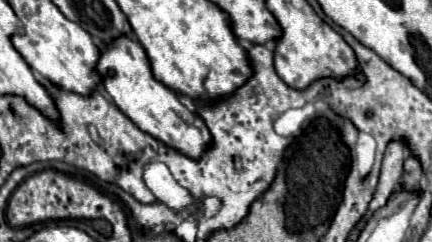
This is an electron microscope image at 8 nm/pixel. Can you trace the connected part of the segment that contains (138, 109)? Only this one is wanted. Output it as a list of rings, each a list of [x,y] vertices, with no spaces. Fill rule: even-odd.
[[[123,36],[115,40],[107,50],[101,50],[101,60],[97,64],[97,70],[103,76],[103,88],[109,92],[117,108],[143,132],[151,134],[155,140],[163,142],[165,146],[177,150],[183,156],[189,156],[191,160],[199,160],[207,148],[211,146],[211,132],[205,126],[203,118],[195,112],[189,112],[173,90],[163,86],[155,80],[151,72],[151,64],[147,58],[147,52],[141,48],[141,44],[131,38]],[[113,70],[115,74],[107,74]]]

